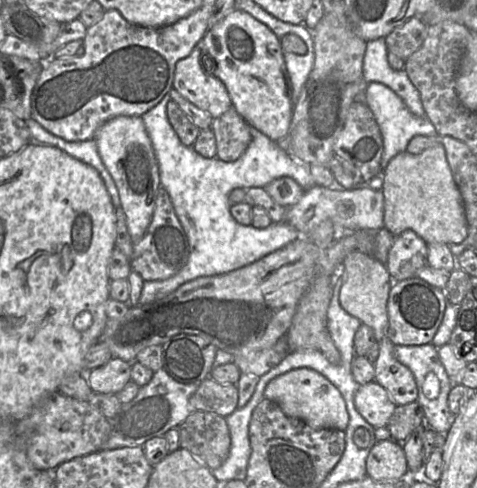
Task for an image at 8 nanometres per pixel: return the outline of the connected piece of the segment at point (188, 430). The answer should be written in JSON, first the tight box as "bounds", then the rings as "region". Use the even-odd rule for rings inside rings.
{"bounds":[178,410,230,469],"region":[[[194,410],[178,426],[180,447],[188,450],[209,469],[219,468],[230,452],[230,432],[224,417]]]}

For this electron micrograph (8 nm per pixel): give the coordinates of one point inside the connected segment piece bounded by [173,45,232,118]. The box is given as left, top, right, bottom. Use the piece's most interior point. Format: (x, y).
(207, 92)

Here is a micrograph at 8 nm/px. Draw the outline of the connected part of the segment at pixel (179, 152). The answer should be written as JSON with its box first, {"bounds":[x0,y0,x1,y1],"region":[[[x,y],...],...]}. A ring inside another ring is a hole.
{"bounds":[139,92,316,304],"region":[[[169,92],[163,99],[141,117],[146,131],[152,142],[159,166],[160,186],[168,192],[175,212],[187,235],[189,256],[186,264],[174,276],[165,280],[144,281],[139,304],[152,303],[175,291],[182,284],[202,276],[213,276],[228,273],[249,265],[264,256],[286,246],[296,240],[300,233],[285,222],[272,222],[267,228],[258,229],[252,225],[238,223],[230,213],[229,193],[235,188],[265,187],[280,177],[294,179],[306,192],[316,186],[311,175],[311,165],[301,160],[292,159],[278,143],[269,139],[255,127],[250,126],[251,142],[245,152],[234,162],[225,162],[217,157],[205,158],[198,154],[193,147],[187,147],[180,141],[177,133],[167,117],[167,104],[171,100]]]}

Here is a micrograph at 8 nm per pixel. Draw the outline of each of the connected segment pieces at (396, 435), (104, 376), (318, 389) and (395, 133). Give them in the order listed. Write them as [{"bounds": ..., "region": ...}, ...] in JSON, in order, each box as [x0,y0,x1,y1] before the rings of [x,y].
[{"bounds":[386,401,425,444],"region":[[[414,401],[396,406],[386,427],[391,439],[402,444],[417,427],[423,424],[425,424],[423,410],[418,402]]]},{"bounds":[85,358,132,394],"region":[[[112,358],[105,365],[85,372],[93,393],[117,394],[131,380],[132,363]]]},{"bounds":[264,368,349,431],"region":[[[297,368],[274,378],[266,385],[264,398],[275,402],[285,415],[303,421],[312,429],[345,431],[348,426],[349,416],[340,392],[311,369]]]},{"bounds":[366,82,437,170],"region":[[[370,82],[366,86],[366,105],[374,115],[379,126],[382,140],[383,153],[381,157],[381,169],[384,170],[389,162],[400,152],[406,150],[409,141],[414,136],[434,136],[437,132],[426,117],[420,118],[413,115],[403,100],[388,86],[380,82]]]}]

